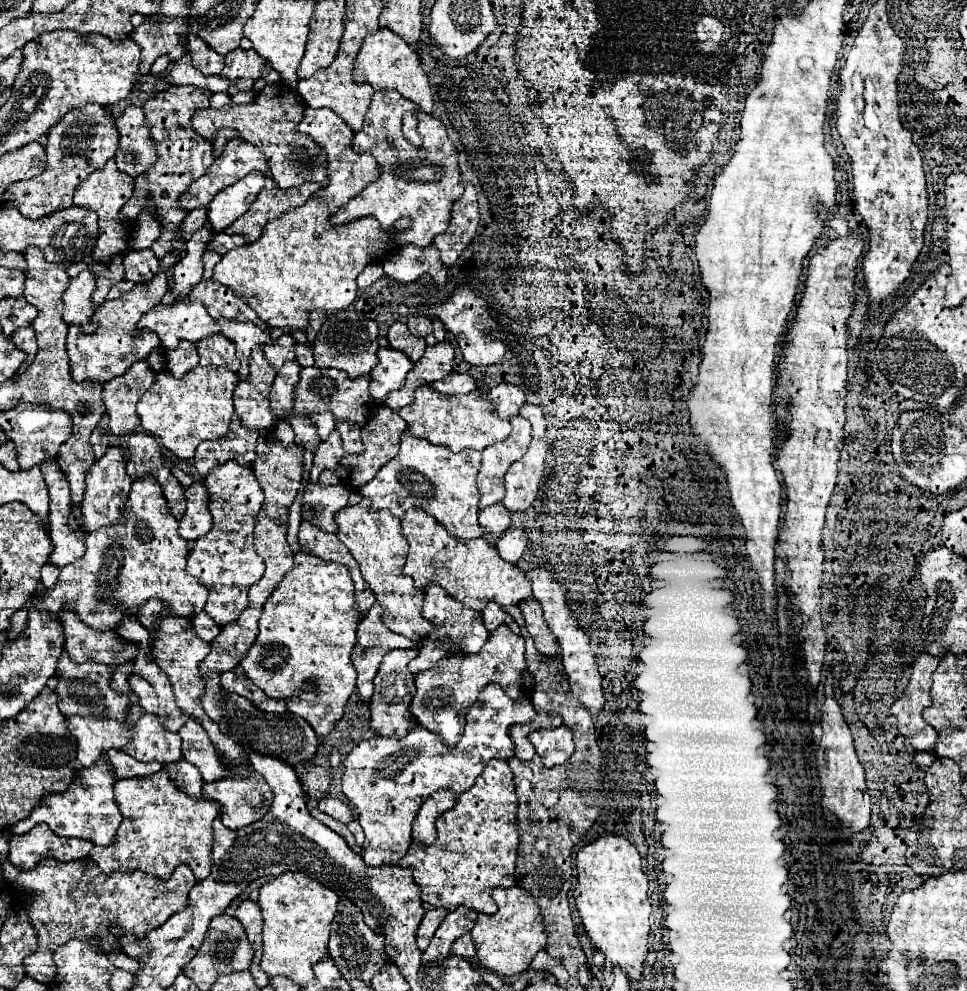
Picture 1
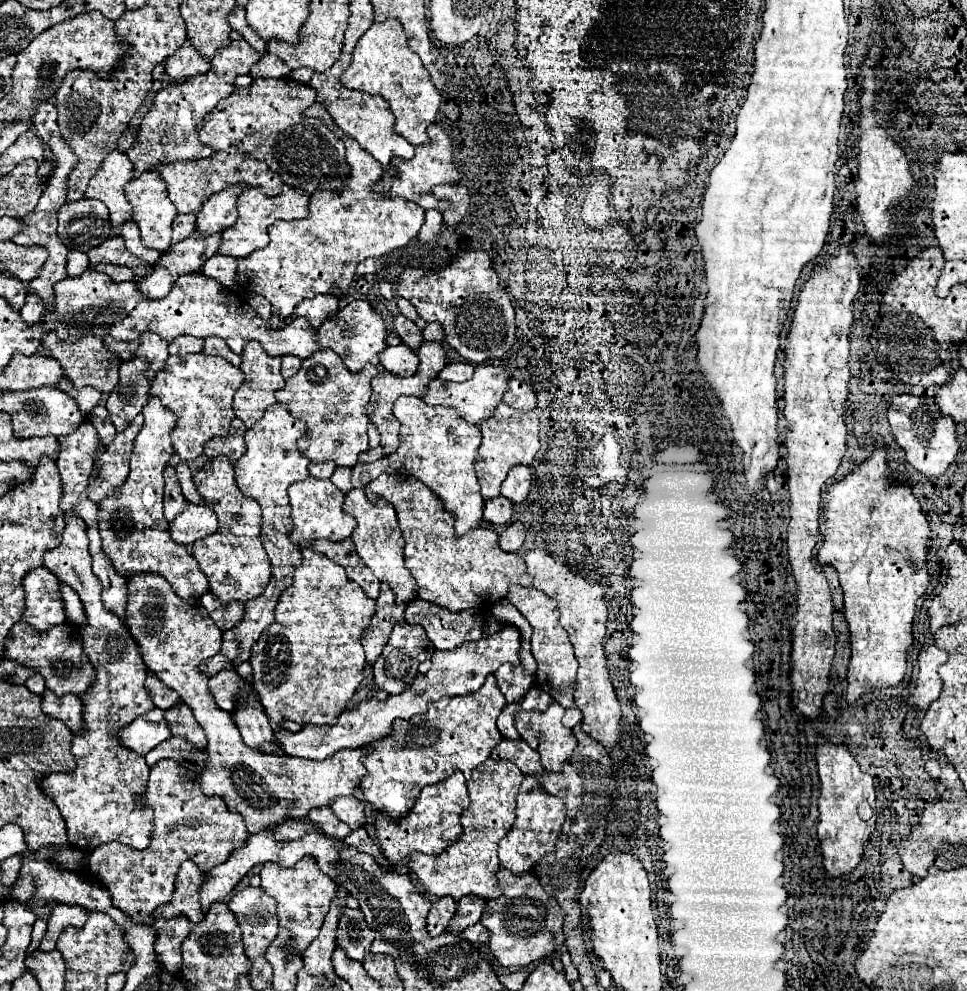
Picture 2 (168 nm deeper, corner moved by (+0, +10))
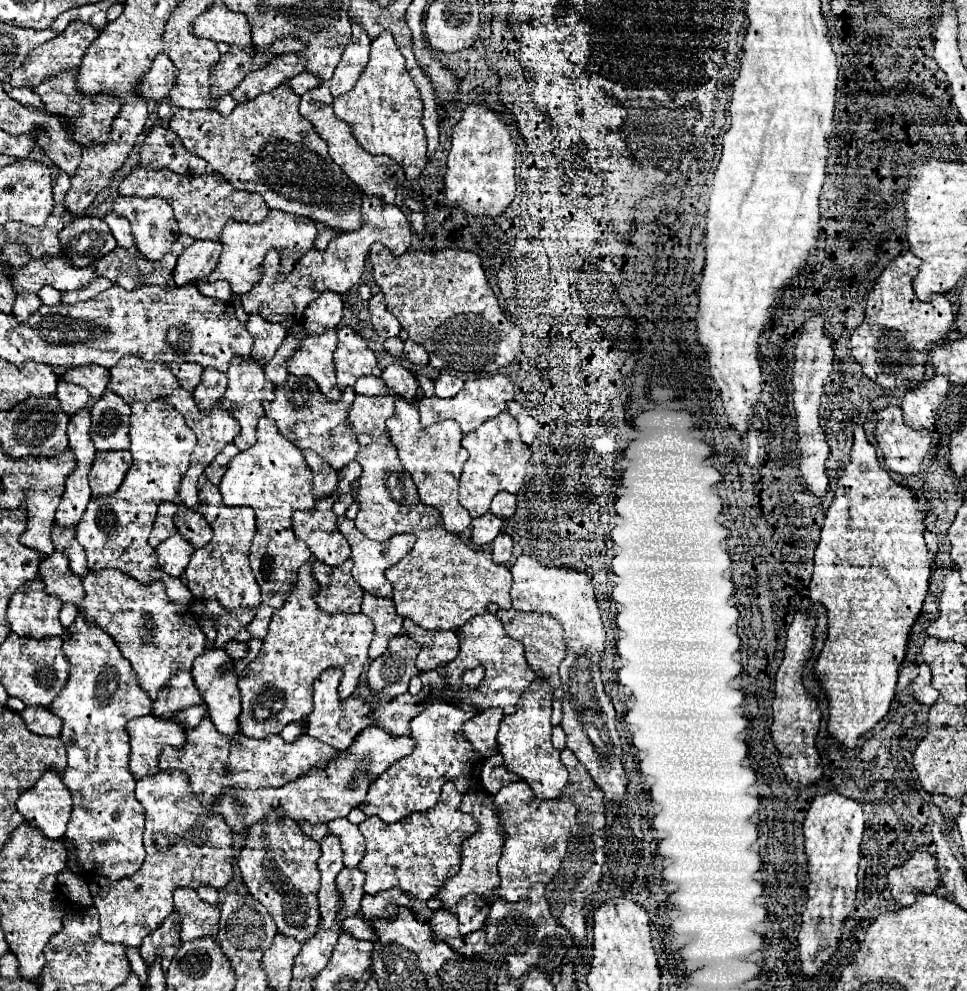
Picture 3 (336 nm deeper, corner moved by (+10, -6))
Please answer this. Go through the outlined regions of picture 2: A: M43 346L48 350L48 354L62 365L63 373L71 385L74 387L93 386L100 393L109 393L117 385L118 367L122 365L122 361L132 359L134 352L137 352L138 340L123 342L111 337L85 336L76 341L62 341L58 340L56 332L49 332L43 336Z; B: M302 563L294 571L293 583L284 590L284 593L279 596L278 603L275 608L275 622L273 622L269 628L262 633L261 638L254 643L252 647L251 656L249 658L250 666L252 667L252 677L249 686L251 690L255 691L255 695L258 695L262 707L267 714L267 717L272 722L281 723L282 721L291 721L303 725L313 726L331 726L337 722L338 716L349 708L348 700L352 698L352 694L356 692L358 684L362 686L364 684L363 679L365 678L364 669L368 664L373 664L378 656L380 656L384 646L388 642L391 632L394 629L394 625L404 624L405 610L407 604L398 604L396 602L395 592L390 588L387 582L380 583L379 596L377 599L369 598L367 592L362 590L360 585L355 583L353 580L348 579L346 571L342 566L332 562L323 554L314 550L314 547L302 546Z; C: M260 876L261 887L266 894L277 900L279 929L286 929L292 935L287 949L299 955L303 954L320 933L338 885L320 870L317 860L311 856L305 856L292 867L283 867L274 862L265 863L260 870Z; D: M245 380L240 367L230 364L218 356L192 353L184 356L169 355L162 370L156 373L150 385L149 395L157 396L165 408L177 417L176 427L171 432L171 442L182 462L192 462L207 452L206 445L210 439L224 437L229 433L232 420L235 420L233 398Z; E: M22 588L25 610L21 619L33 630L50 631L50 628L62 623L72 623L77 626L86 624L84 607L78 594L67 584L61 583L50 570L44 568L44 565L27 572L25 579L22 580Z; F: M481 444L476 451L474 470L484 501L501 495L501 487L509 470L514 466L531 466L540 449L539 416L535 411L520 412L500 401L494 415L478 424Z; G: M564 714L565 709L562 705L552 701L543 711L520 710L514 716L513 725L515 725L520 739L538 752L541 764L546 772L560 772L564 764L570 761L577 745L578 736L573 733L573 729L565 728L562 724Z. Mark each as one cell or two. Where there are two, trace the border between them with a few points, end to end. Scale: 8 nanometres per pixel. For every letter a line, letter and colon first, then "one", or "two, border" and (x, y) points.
A: two, border (104, 337), (104, 344), (121, 361)
B: two, border (376, 599), (376, 610), (361, 637), (364, 657), (367, 662)
C: one
D: one
E: two, border (61, 583), (59, 592), (63, 601), (67, 622)
F: one
G: one

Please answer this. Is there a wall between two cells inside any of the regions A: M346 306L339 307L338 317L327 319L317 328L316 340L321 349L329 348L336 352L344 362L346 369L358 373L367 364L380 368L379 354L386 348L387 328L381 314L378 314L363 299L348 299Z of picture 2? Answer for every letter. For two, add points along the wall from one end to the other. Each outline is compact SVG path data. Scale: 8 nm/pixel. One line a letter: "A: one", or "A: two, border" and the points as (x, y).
A: one

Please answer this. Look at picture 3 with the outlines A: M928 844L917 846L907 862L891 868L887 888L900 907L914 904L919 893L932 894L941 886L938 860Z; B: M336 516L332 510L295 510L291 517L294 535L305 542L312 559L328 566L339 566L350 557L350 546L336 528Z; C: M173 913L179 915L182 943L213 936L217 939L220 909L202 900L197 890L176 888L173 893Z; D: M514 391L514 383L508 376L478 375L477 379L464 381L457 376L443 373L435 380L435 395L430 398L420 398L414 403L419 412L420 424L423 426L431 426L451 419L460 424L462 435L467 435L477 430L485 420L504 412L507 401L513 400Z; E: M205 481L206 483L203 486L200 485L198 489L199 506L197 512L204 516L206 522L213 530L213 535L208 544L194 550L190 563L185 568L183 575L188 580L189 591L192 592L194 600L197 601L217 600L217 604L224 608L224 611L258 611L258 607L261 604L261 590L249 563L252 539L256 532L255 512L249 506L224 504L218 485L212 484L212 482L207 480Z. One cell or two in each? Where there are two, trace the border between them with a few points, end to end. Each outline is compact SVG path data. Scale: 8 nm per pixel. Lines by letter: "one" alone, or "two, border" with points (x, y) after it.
A: one
B: one
C: one
D: two, border (464, 381), (461, 390), (450, 397), (434, 395)
E: one

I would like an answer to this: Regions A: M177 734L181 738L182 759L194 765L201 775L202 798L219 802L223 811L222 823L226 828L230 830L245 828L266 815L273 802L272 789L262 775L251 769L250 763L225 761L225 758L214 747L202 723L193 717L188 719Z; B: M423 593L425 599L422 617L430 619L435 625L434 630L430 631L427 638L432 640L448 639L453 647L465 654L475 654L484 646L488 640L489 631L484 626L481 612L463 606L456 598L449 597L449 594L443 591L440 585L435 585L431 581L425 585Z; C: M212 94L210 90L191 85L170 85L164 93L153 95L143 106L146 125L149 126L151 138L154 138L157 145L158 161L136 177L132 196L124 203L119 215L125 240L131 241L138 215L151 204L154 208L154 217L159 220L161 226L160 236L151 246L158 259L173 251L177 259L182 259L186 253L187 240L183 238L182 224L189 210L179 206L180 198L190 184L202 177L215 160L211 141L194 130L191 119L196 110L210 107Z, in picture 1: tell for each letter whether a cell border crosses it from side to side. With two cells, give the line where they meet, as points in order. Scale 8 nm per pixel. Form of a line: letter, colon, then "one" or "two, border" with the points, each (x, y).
A: two, border (252, 770), (245, 777), (232, 774), (216, 781), (203, 783)
B: one
C: one

